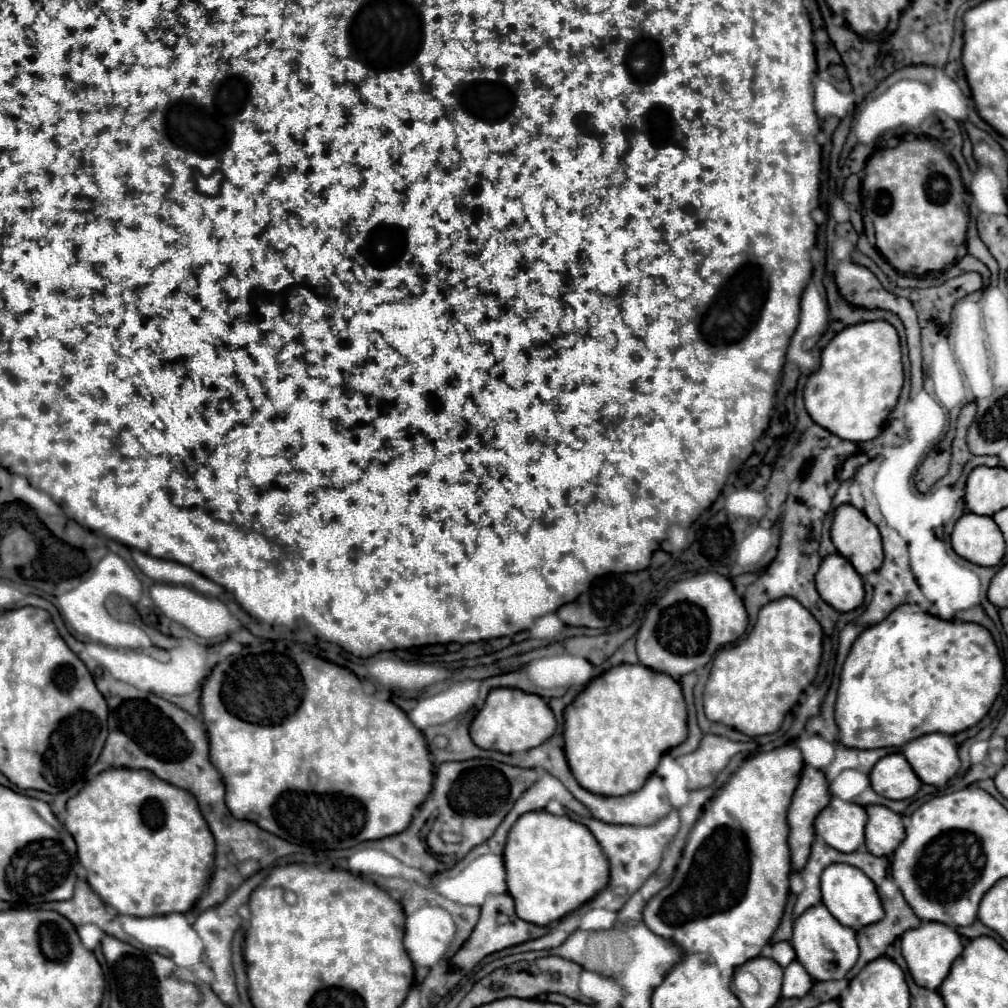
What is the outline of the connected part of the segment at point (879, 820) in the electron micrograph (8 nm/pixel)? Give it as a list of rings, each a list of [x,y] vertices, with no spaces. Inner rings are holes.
[[[868,805],[866,823],[866,849],[876,857],[890,855],[904,839],[904,825],[898,813],[882,805]]]

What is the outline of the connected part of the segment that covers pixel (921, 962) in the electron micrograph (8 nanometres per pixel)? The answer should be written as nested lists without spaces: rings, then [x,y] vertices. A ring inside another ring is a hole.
[[[922,923],[918,929],[908,929],[902,935],[902,957],[910,969],[912,979],[916,981],[916,985],[926,987],[926,989],[938,989],[940,983],[946,979],[946,975],[950,973],[950,967],[954,963],[954,959],[962,953],[962,939],[960,935],[942,923]]]

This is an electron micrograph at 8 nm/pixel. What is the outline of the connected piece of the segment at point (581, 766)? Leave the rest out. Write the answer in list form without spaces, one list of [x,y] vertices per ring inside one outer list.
[[[618,665],[592,679],[586,689],[566,707],[564,753],[576,781],[598,795],[626,795],[638,791],[654,773],[660,757],[686,741],[686,703],[680,685],[644,665]]]

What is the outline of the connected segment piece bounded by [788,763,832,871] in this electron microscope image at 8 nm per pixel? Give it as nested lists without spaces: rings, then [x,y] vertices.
[[[806,763],[802,767],[800,783],[794,791],[794,799],[788,811],[788,845],[792,851],[792,865],[796,871],[800,871],[808,859],[810,843],[814,839],[814,819],[830,803],[830,799],[832,795],[828,791],[826,775],[820,769]]]

